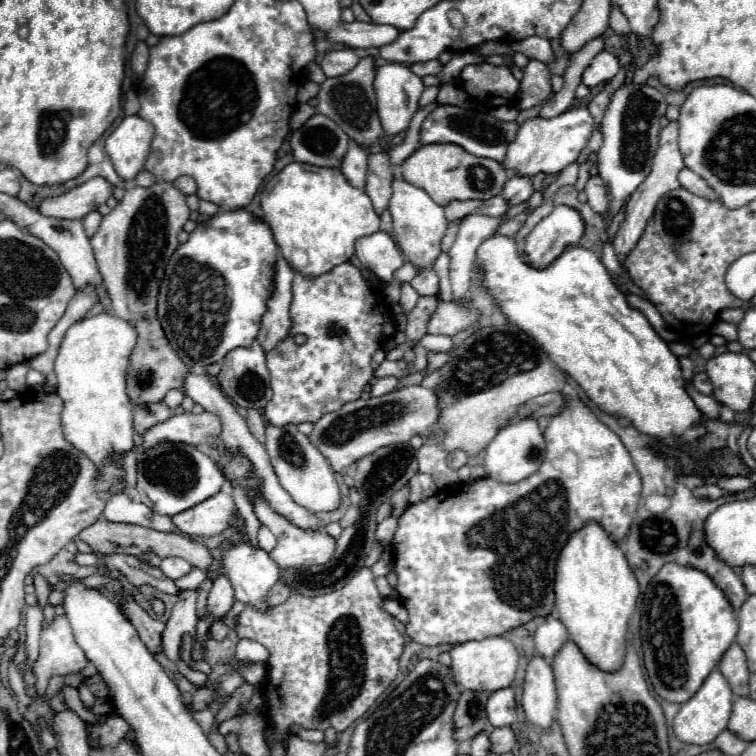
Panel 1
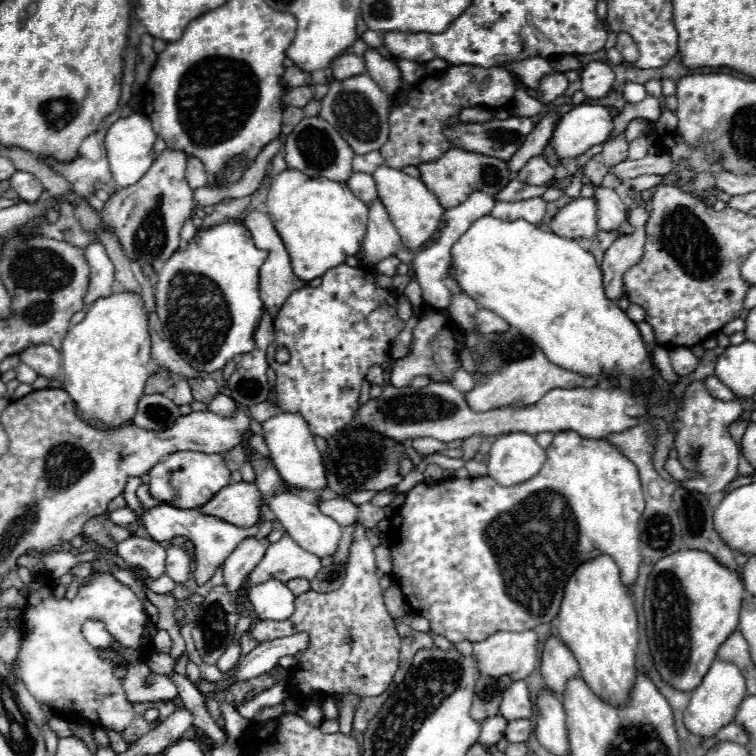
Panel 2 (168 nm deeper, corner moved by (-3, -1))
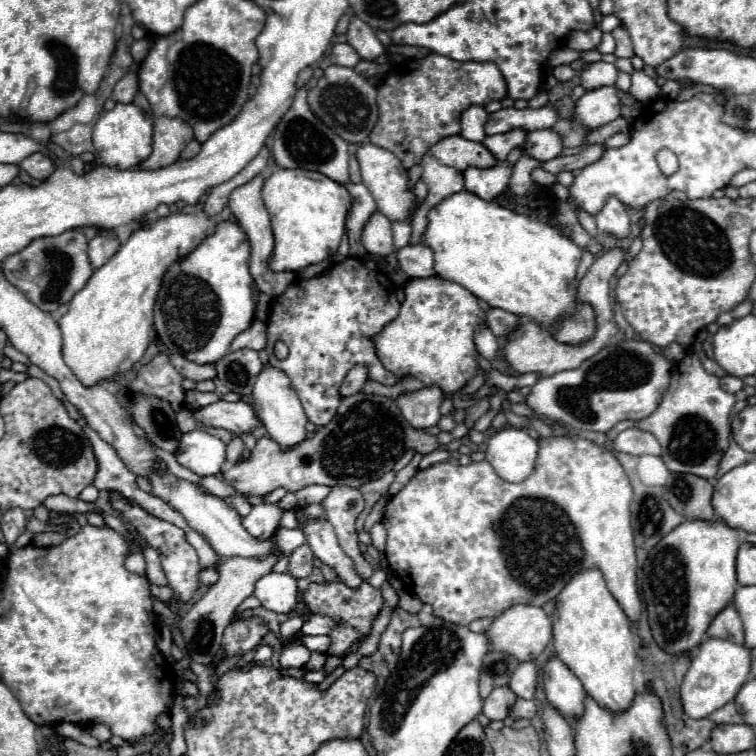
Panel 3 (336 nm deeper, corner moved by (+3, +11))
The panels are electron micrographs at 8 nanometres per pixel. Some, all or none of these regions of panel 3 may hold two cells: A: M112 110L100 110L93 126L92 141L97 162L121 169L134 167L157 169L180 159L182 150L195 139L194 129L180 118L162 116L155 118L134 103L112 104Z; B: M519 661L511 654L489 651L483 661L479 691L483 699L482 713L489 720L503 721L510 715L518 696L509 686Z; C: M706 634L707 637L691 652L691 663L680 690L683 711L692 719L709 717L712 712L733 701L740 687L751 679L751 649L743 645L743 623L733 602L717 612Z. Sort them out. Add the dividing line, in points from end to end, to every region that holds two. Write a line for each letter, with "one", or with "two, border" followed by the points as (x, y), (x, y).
A: two, border (155, 118), (152, 124), (151, 152), (137, 166)
B: two, border (508, 685), (496, 687), (483, 699)
C: two, border (707, 637), (718, 636), (742, 644)

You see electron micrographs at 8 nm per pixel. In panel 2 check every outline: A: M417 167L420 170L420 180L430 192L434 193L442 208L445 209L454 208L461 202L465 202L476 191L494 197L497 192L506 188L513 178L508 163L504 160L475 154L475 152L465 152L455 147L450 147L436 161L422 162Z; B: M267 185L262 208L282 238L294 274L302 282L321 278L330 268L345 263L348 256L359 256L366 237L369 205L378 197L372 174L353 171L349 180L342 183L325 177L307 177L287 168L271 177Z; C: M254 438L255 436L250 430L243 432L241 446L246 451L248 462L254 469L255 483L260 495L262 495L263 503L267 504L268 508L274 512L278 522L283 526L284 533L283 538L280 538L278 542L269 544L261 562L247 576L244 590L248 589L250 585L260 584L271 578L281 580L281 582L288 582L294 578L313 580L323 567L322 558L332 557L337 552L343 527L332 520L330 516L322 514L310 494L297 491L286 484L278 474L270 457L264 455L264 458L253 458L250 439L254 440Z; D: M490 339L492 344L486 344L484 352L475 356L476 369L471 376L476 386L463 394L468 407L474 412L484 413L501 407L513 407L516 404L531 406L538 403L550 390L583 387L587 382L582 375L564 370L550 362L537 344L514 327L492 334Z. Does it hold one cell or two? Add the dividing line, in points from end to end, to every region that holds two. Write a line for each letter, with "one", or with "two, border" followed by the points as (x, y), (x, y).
A: one
B: two, border (345, 183), (357, 197), (368, 205)
C: two, border (284, 532), (303, 547), (321, 559)
D: one

